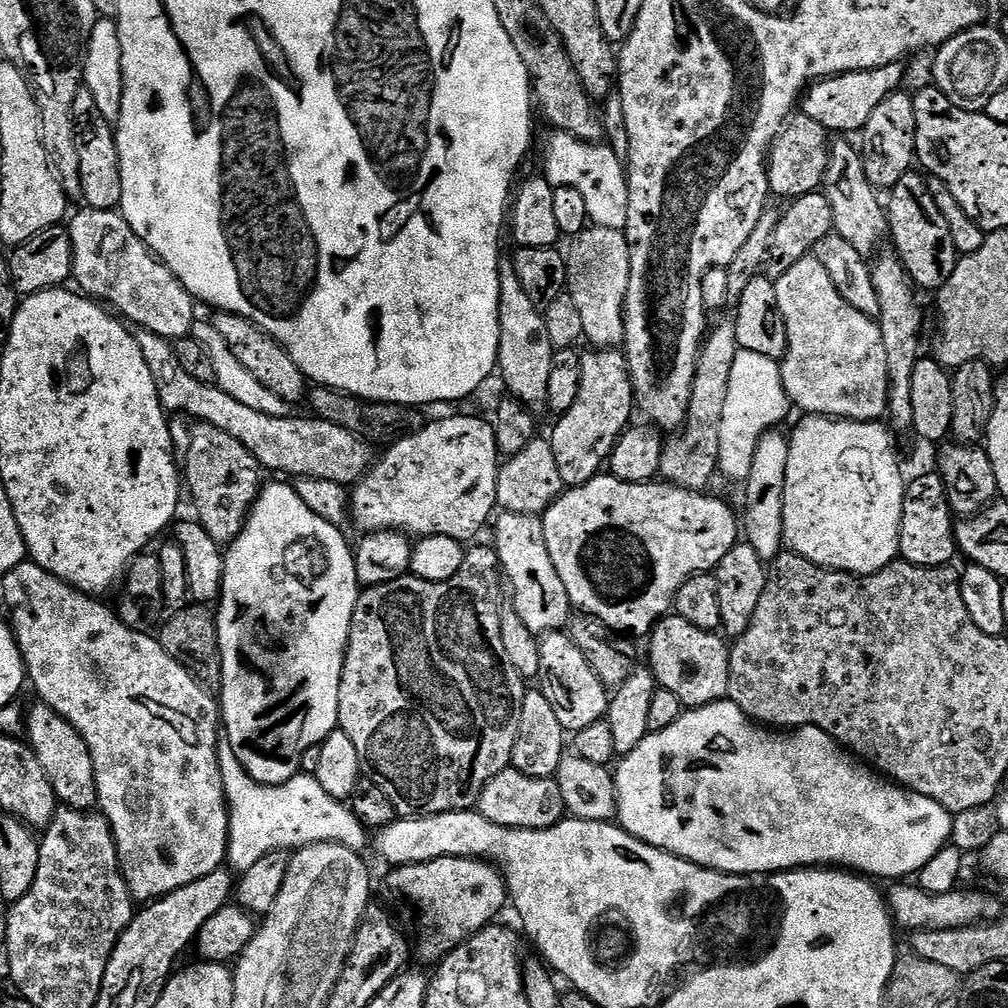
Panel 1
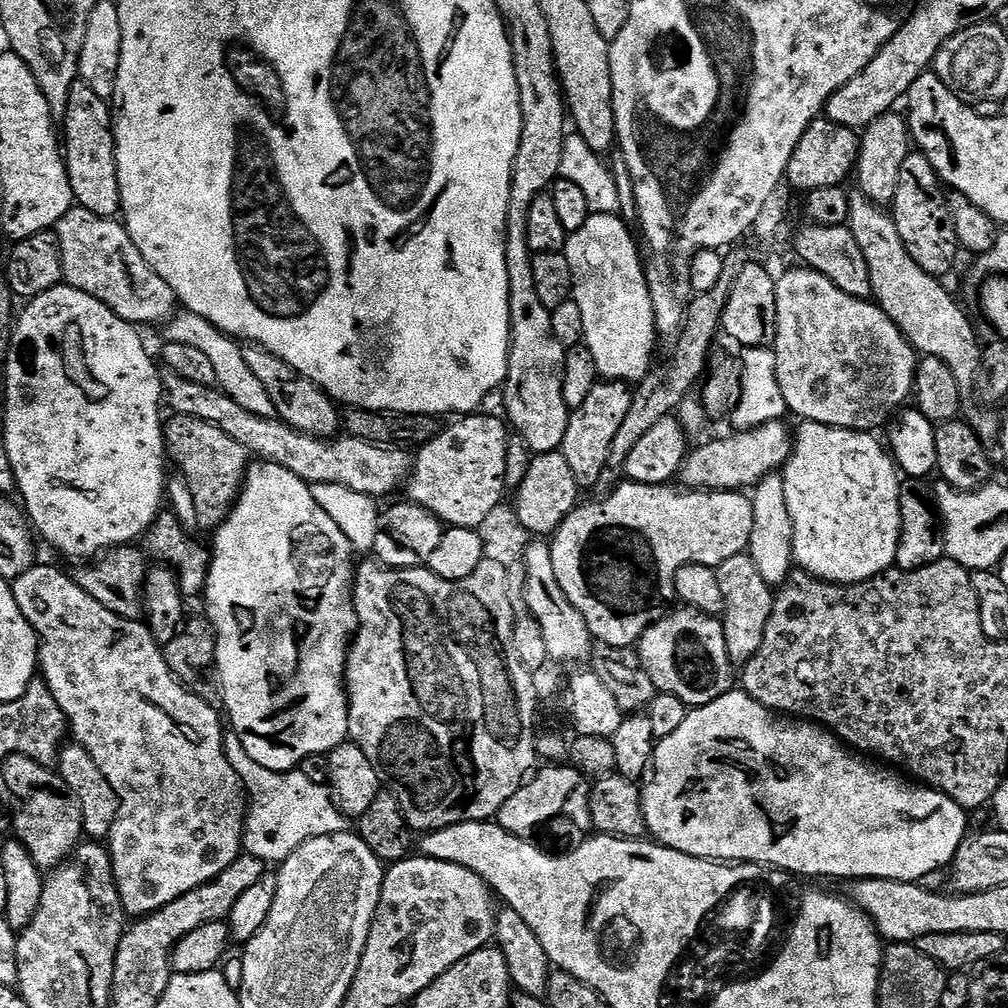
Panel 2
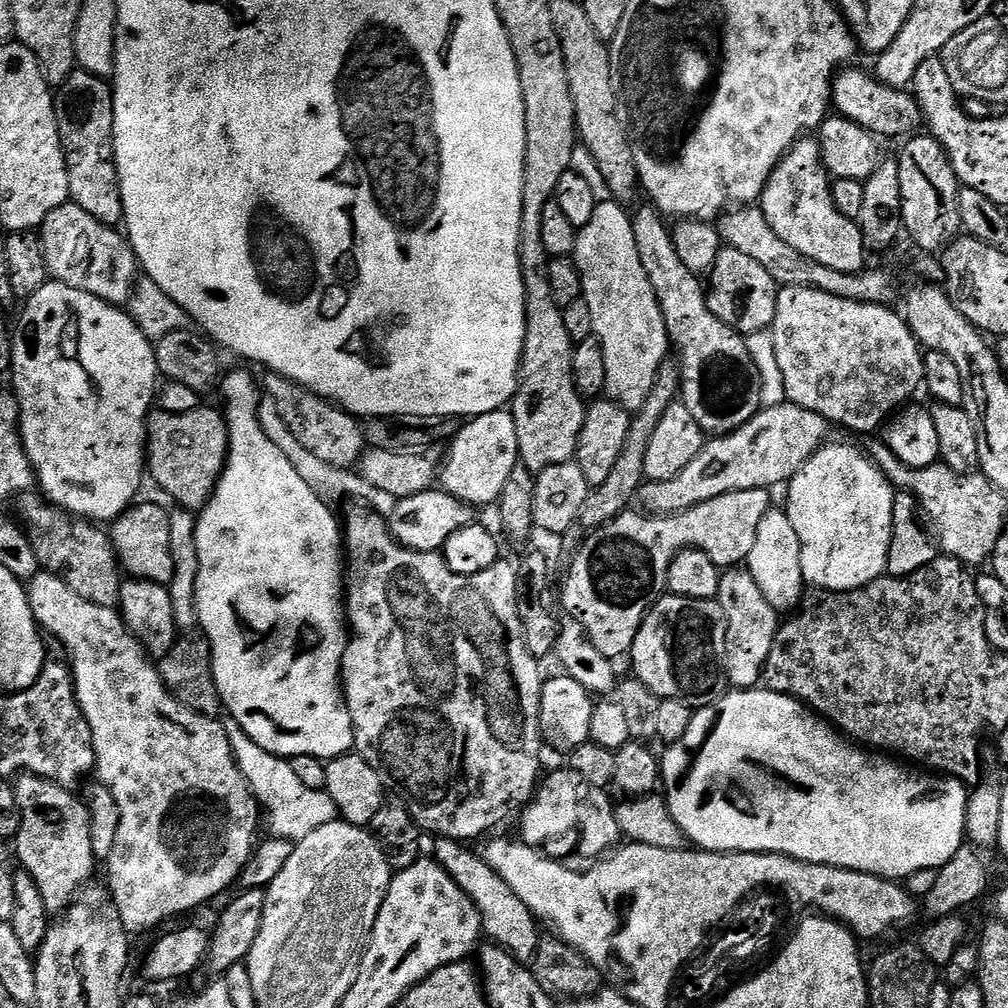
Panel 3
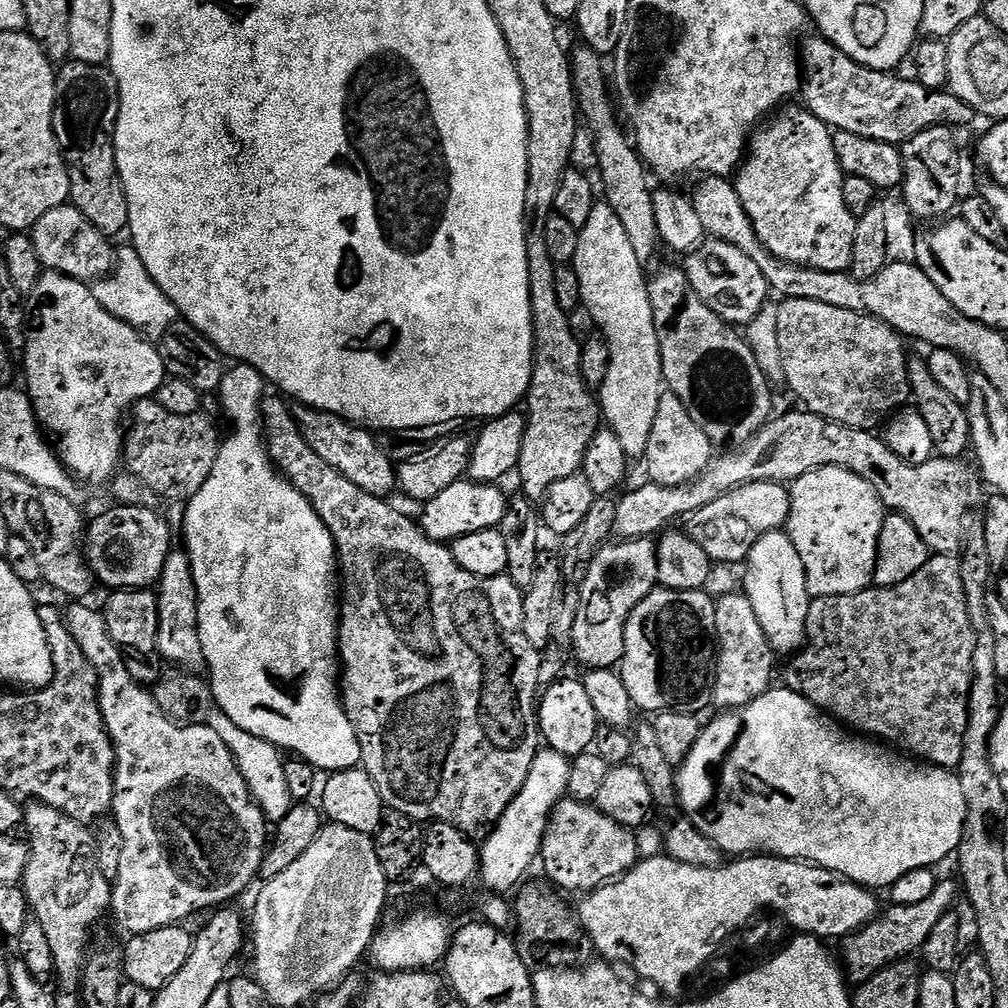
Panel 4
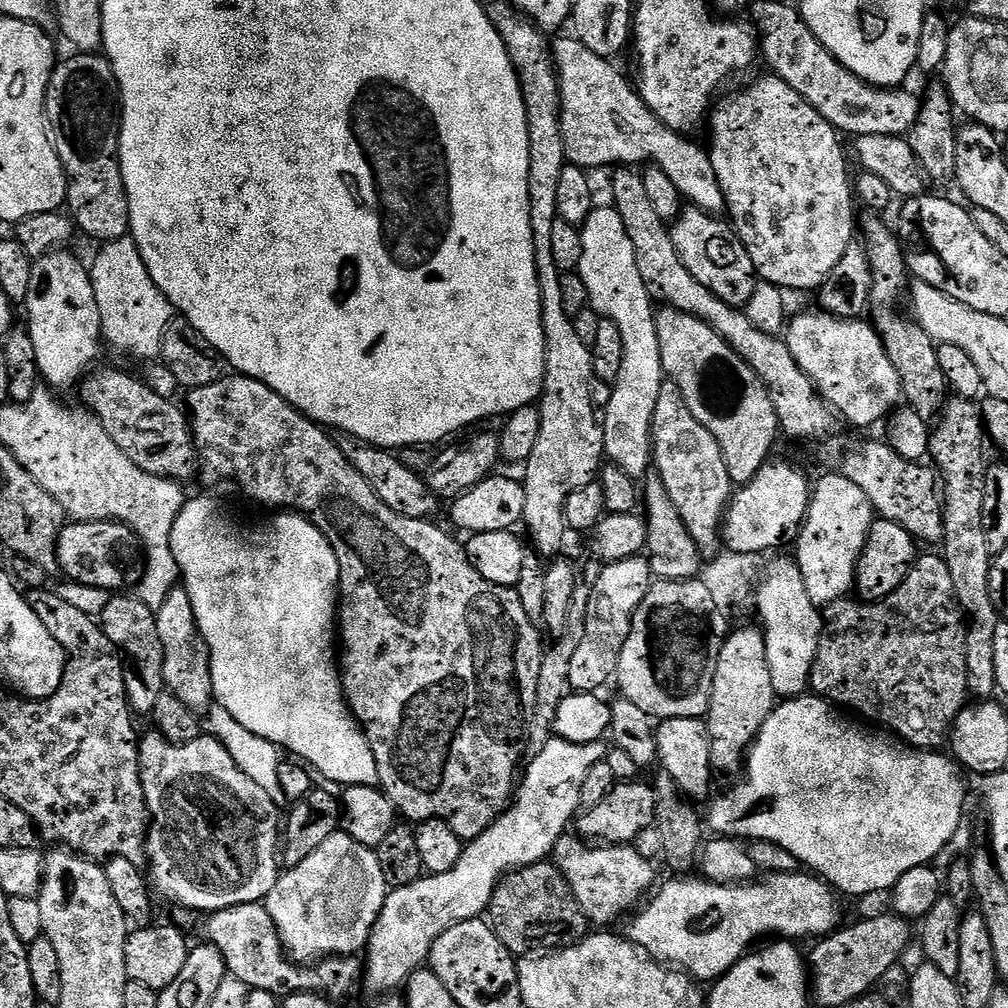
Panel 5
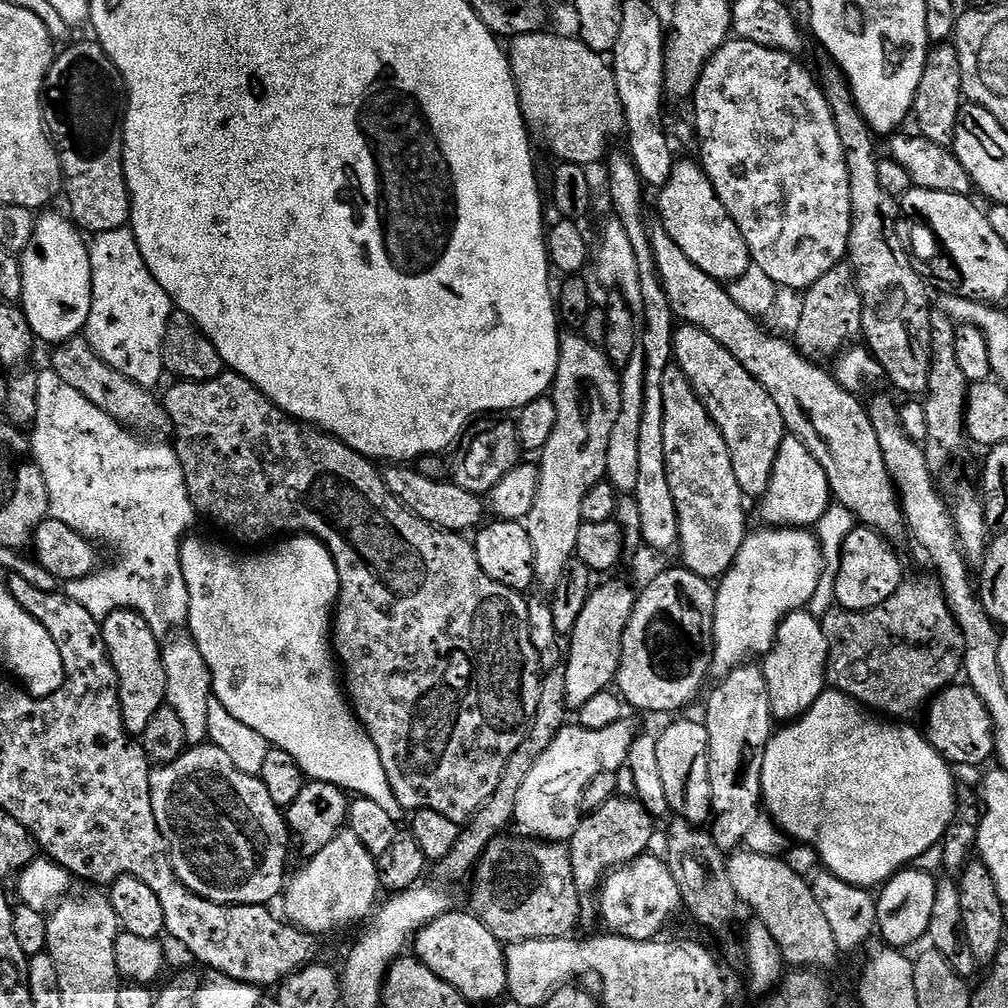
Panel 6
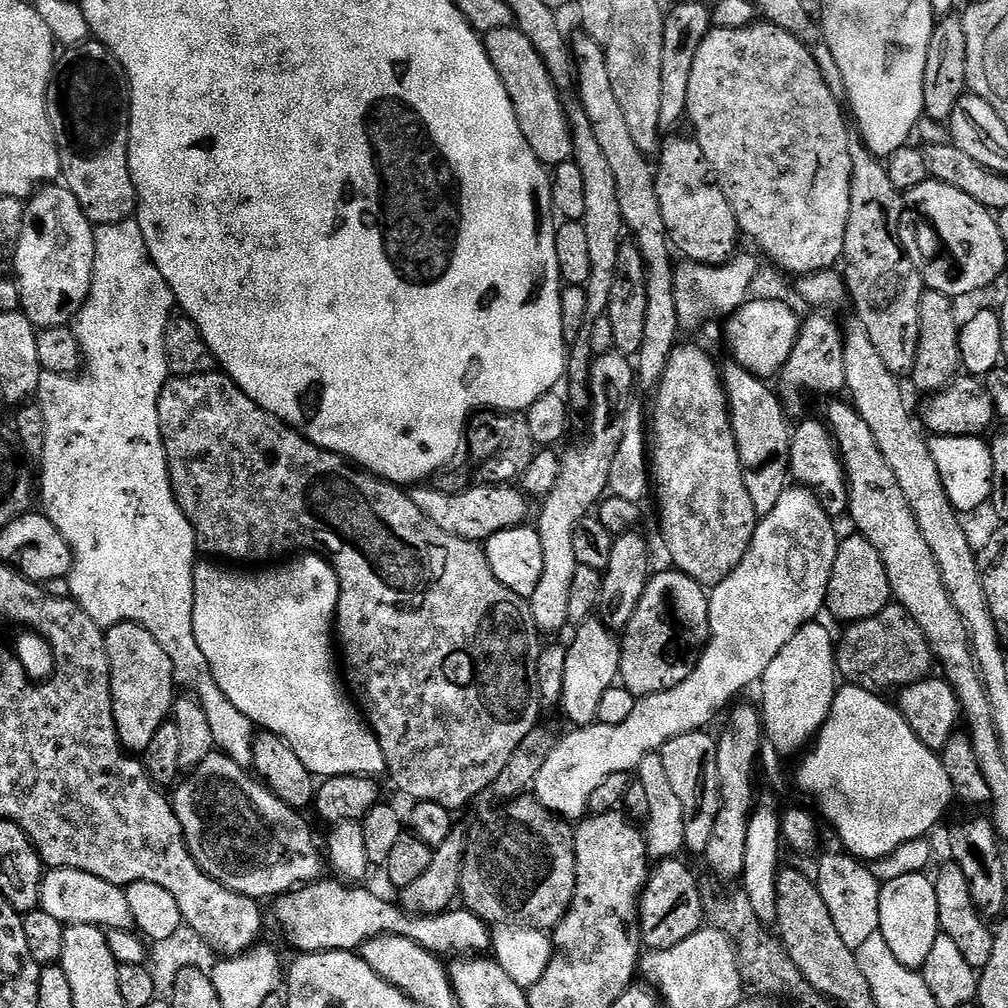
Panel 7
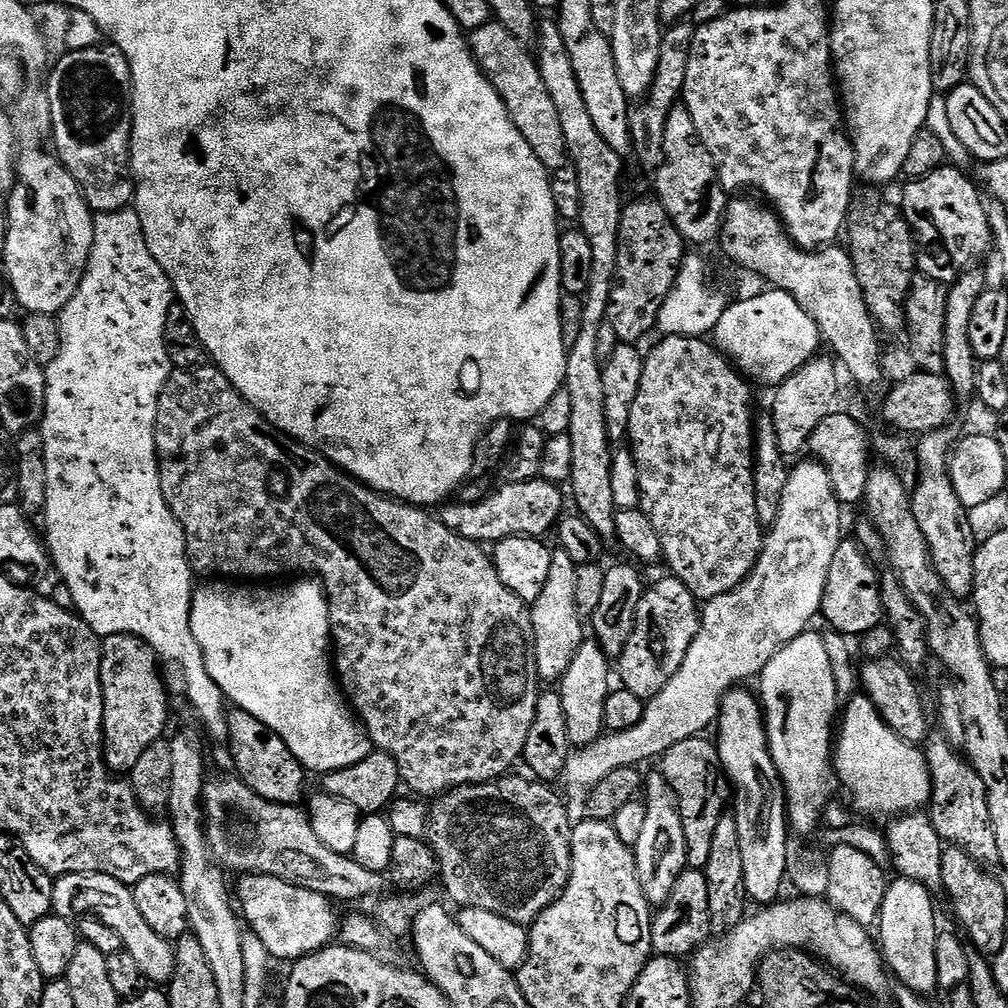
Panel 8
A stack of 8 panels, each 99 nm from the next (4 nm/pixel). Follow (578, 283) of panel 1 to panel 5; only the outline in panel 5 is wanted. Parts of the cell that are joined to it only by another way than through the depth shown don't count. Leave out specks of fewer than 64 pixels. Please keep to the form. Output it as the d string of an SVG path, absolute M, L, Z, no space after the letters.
M593 207L590 218L586 218L586 222L580 228L582 262L578 271L582 282L586 282L586 294L591 308L601 318L614 322L614 326L618 326L618 330L622 333L622 350L624 351L622 374L618 374L616 383L611 385L612 397L606 406L604 455L611 463L626 470L626 474L630 474L633 478L644 478L649 475L654 464L652 419L658 402L658 394L662 390L666 377L658 342L654 301L649 296L646 286L642 286L642 278L638 275L638 262L634 258L634 245L630 242L630 234L626 234L626 226L622 226L622 218L617 214L615 207L607 207Z

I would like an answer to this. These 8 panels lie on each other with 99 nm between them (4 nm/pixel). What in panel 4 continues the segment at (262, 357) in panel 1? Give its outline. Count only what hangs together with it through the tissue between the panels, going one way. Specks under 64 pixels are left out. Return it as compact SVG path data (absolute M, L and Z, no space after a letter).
M300 406L295 409L294 415L306 442L310 442L314 452L330 462L334 470L350 478L358 490L366 490L366 494L381 498L387 498L397 491L397 465L384 453L379 439L369 429L317 408Z

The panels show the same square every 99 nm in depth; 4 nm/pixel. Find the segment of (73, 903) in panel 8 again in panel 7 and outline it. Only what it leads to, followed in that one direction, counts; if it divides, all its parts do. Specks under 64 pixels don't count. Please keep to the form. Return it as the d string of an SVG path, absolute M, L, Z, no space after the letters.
M48 868L44 874L44 880L40 883L40 907L39 911L58 918L62 925L89 924L95 928L110 929L133 927L132 915L126 902L125 889L118 884L111 884L102 878L94 878L94 874L86 874L82 870L73 868Z

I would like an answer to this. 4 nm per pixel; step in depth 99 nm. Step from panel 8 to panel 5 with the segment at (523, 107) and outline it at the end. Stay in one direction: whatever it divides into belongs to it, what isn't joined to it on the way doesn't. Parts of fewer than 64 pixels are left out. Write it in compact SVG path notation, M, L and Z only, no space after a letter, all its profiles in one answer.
M569 38L569 40L555 41L552 57L556 59L556 73L560 75L560 125L562 126L562 136L566 142L566 154L568 155L568 163L577 164L580 168L585 170L593 170L592 168L608 168L611 164L615 166L644 166L650 163L663 169L664 173L670 182L674 182L674 186L678 186L681 197L689 205L701 208L703 212L710 212L713 214L720 214L725 211L726 205L724 203L724 195L722 194L722 186L718 182L718 174L714 174L714 166L712 165L712 158L707 147L699 148L694 141L685 133L676 132L673 128L668 128L661 120L653 114L653 112L646 106L646 102L641 100L639 91L635 87L628 85L628 80L615 68L613 61L607 56L599 56L594 54L594 50L586 50L586 46L581 40Z

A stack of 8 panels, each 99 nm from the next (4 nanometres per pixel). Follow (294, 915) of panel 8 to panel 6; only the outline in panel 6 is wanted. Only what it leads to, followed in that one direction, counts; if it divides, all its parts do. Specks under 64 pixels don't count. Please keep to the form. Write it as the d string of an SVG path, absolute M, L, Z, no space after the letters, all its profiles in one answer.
M449 910L424 925L422 931L416 934L414 955L427 968L434 970L438 978L454 986L454 990L458 990L458 994L462 994L465 1000L473 1005L488 1004L500 995L503 997L508 991L505 945L496 940L488 927L471 911L456 911Z

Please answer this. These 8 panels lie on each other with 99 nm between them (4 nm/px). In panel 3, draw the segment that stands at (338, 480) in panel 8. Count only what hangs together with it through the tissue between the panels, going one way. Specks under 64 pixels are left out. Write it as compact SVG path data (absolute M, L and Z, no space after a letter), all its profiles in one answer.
M352 506L349 508L352 509L345 514L344 520L342 516L342 548L346 553L346 620L350 625L350 639L344 651L342 662L340 663L340 675L344 689L344 700L348 704L348 713L352 719L352 738L355 751L376 771L378 778L382 778L384 785L391 789L391 791L393 788L401 796L399 799L402 801L403 807L407 808L408 812L416 819L416 824L421 830L425 833L437 832L435 835L440 838L472 842L470 840L474 839L475 836L480 836L483 832L488 832L491 828L498 827L511 812L517 811L516 813L519 813L531 801L538 787L538 781L542 776L542 771L540 772L540 748L542 749L542 737L540 735L541 661L528 653L528 647L524 641L524 627L520 625L520 615L518 614L518 606L516 605L517 565L515 563L511 564L507 558L501 558L496 561L494 566L490 566L490 570L482 570L482 574L470 574L469 576L454 574L454 570L450 570L450 566L446 563L440 552L415 552L397 544L395 538L392 537L392 531L388 529L387 519L379 516L371 508L367 506Z

